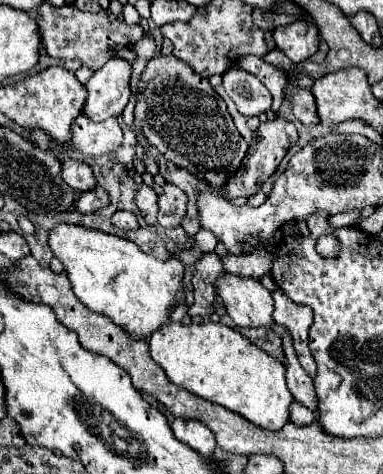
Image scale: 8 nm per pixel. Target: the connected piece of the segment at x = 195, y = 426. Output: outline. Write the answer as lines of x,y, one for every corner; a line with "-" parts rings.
175,418
173,424
173,434
177,440
185,442
187,446
191,446
193,450
197,450
203,456
211,456
217,442
213,438
213,432
199,420
185,420
185,418

